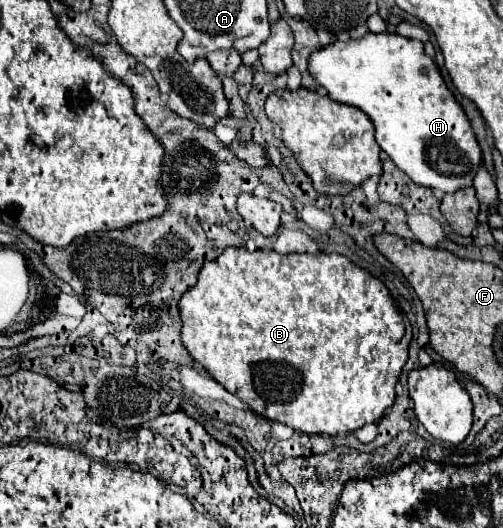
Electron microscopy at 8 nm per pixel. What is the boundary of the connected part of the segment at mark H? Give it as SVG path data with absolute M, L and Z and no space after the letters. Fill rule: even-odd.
M388 31L380 35L368 33L358 41L336 41L320 51L314 51L308 69L316 81L326 87L330 99L354 105L372 119L378 145L390 155L400 171L414 179L414 183L426 185L430 189L440 189L442 193L456 193L458 189L472 185L472 179L482 165L482 149L464 109L446 87L438 67L424 53L424 45L420 41L406 39Z

